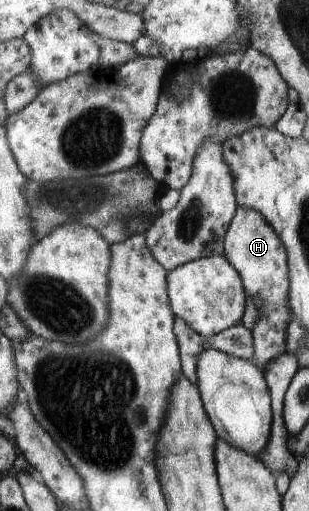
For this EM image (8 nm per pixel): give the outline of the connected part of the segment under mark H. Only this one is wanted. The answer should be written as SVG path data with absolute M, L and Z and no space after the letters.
M237 206L233 219L224 235L224 256L241 276L243 287L254 299L263 301L259 317L252 331L254 339L253 363L261 370L271 359L286 351L286 331L293 315L287 310L290 279L286 249L280 237L253 208Z

